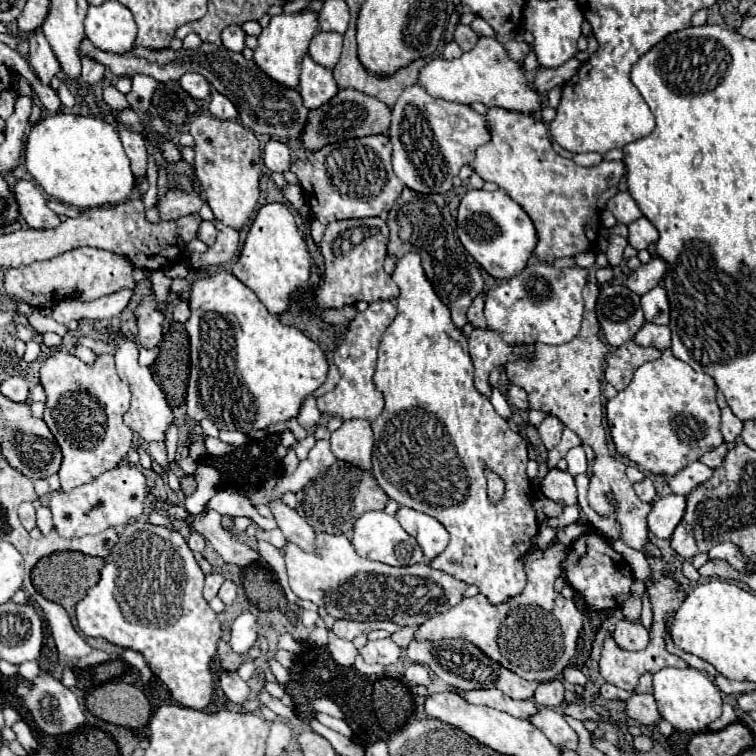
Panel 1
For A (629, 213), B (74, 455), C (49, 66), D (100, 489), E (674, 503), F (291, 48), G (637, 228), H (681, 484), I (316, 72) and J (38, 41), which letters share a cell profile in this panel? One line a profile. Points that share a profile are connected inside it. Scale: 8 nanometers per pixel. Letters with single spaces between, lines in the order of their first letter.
A
B
C J
D
E
F
G
H
I

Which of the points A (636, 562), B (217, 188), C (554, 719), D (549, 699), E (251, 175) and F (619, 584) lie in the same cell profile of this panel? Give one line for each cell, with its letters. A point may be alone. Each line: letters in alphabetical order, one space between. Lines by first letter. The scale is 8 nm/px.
A
B E
C
D
F

